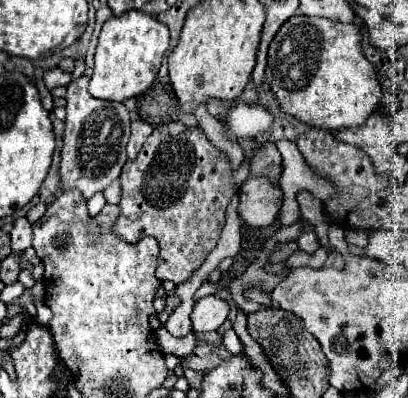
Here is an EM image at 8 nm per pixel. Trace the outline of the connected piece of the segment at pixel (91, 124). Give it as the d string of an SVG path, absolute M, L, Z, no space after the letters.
M81 75L67 85L67 119L61 151L61 185L75 187L85 199L103 191L113 179L121 175L127 161L125 145L129 141L129 111L117 101L99 101L87 91L89 77Z

